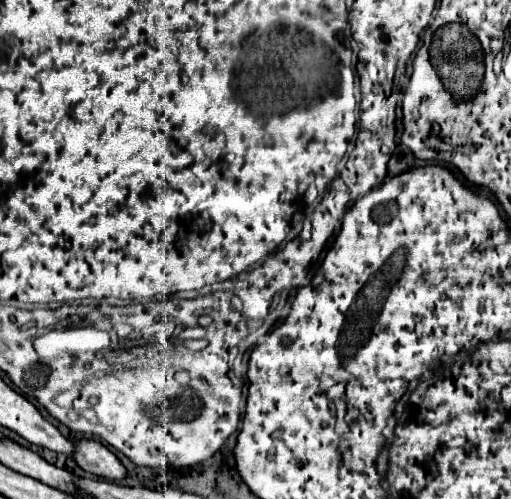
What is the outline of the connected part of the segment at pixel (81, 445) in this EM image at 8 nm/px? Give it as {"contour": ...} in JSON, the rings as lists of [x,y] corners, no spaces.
{"contour":[[[76,440],[76,448],[72,454],[72,460],[90,474],[96,474],[106,480],[122,480],[126,476],[124,466],[120,460],[100,442],[96,440]]]}

